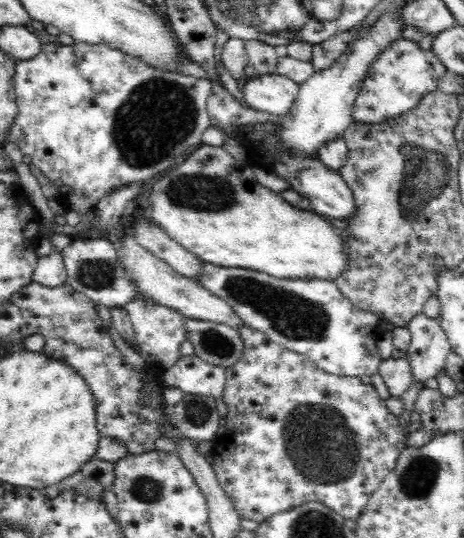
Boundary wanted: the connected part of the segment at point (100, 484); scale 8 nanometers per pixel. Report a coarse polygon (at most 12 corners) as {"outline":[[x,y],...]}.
{"outline":[[88,460],[54,490],[69,487],[100,501],[111,489],[114,464]]}

